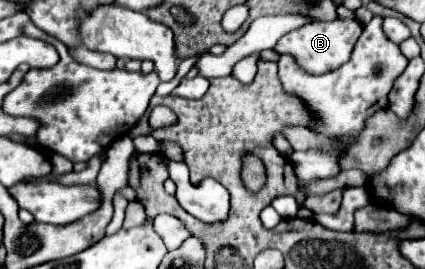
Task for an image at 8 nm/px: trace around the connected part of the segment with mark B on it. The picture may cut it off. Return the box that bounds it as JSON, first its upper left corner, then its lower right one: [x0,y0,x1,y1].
[274,19,362,75]

